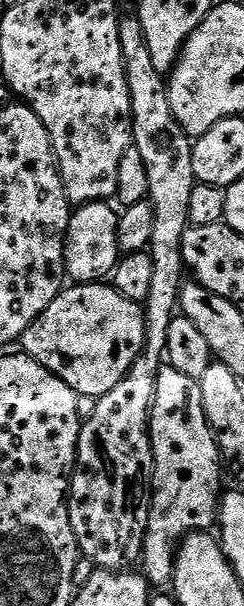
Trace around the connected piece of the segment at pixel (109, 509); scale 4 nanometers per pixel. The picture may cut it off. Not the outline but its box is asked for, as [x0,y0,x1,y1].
[67,16,197,571]

